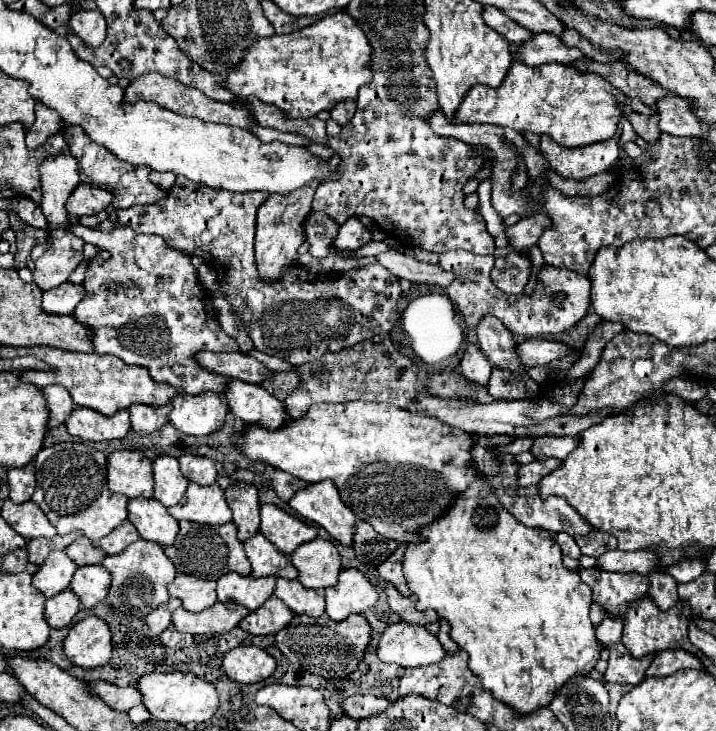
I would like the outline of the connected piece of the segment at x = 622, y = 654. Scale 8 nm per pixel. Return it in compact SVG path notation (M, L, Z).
M613 643L605 647L609 651L609 665L603 673L607 683L621 683L621 685L637 685L645 677L645 669L651 665L653 655L635 659L627 653L623 643Z

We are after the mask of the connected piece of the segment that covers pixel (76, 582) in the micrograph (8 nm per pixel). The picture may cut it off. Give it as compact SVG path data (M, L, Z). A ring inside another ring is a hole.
M87 565L77 569L69 589L79 597L83 607L95 607L107 597L109 585L111 573L103 565Z

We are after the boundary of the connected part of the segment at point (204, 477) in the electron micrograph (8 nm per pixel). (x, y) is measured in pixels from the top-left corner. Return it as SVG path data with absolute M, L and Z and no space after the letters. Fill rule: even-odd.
M181 455L179 457L179 465L181 465L181 473L199 485L211 485L215 483L217 477L217 469L215 463L207 457L197 457L197 455Z

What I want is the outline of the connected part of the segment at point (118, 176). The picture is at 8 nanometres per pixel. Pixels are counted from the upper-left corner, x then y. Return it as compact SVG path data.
M71 127L63 133L73 157L79 161L79 175L83 183L89 185L99 185L105 187L113 193L115 203L111 203L115 209L127 209L131 205L153 205L159 203L161 199L165 199L169 195L169 191L159 189L155 183L149 181L149 169L147 167L133 167L129 163L119 161L117 157L113 157L113 153L109 153L103 145L97 145L89 139L89 135L81 129L81 127Z

